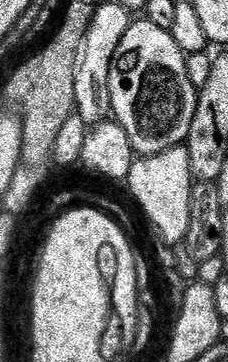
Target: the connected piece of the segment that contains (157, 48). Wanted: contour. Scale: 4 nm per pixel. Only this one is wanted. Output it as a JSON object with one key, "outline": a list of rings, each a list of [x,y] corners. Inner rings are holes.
{"outline":[[[148,18],[137,19],[130,23],[127,34],[123,34],[123,38],[117,41],[109,74],[109,106],[112,119],[127,134],[134,153],[142,157],[180,148],[188,141],[191,122],[197,113],[198,89],[195,84],[193,88],[189,68],[185,65],[186,53],[175,42],[172,31],[153,26]]]}

